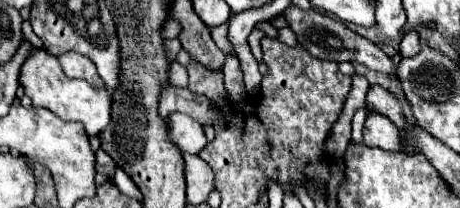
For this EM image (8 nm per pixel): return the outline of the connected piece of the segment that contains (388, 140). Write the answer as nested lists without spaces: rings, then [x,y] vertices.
[[[379,113],[367,115],[363,129],[363,143],[367,147],[377,147],[385,151],[399,151],[399,133],[391,127],[391,121]]]

